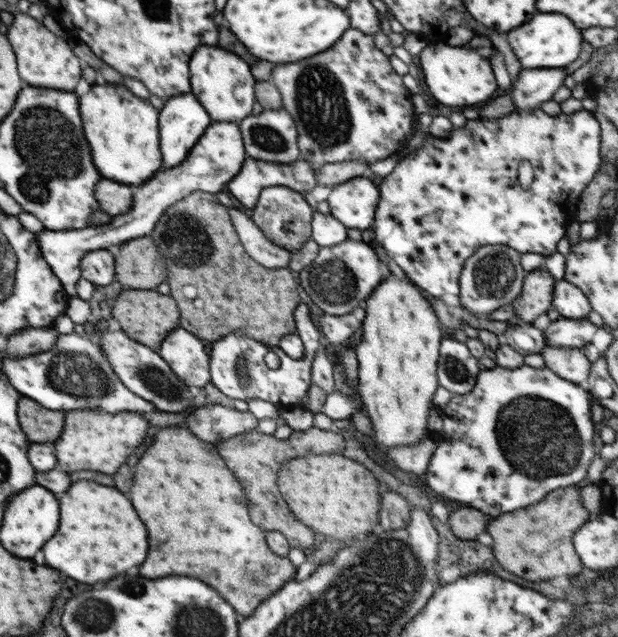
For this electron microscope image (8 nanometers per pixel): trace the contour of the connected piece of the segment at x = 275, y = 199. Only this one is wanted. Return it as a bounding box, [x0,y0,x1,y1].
[251,186,314,253]

